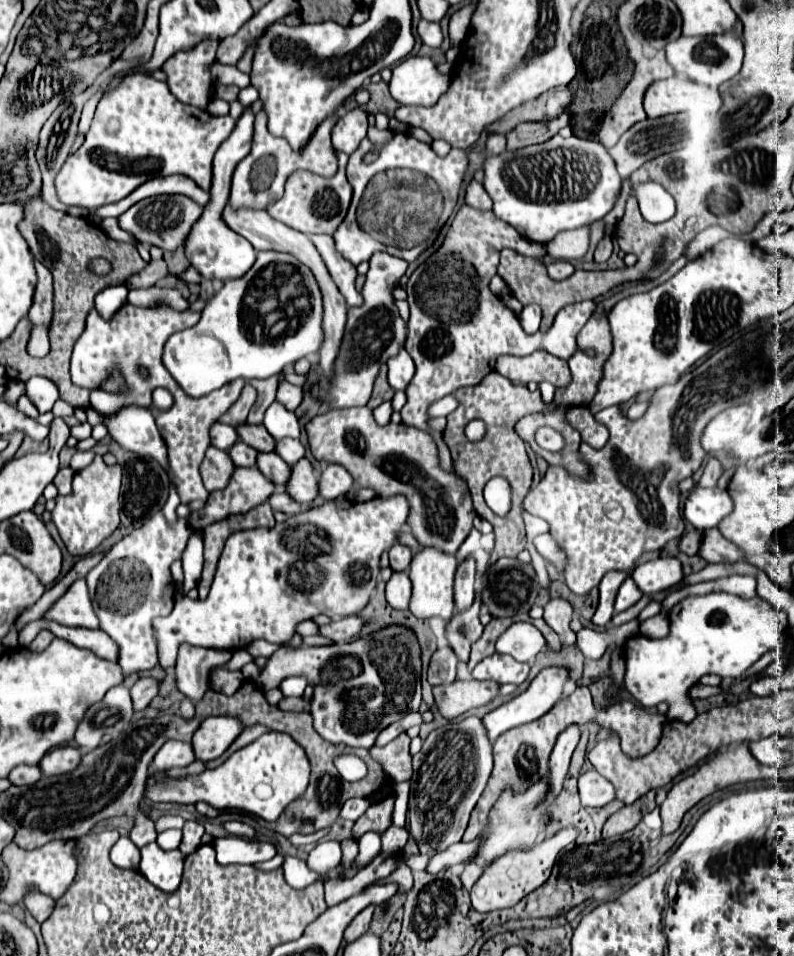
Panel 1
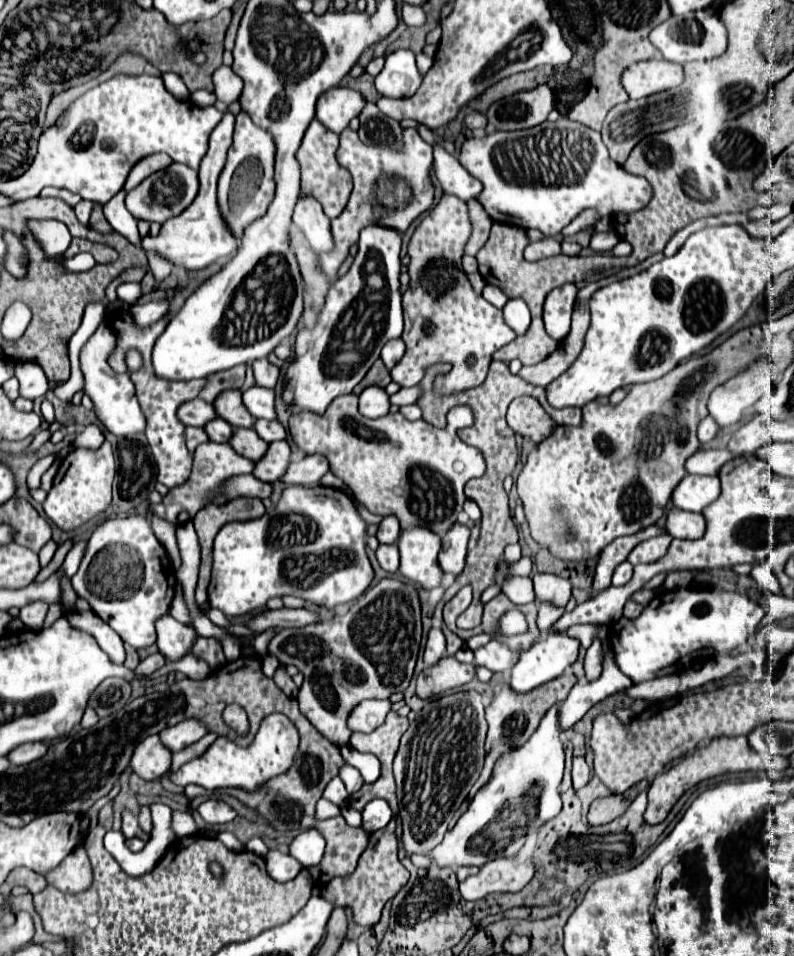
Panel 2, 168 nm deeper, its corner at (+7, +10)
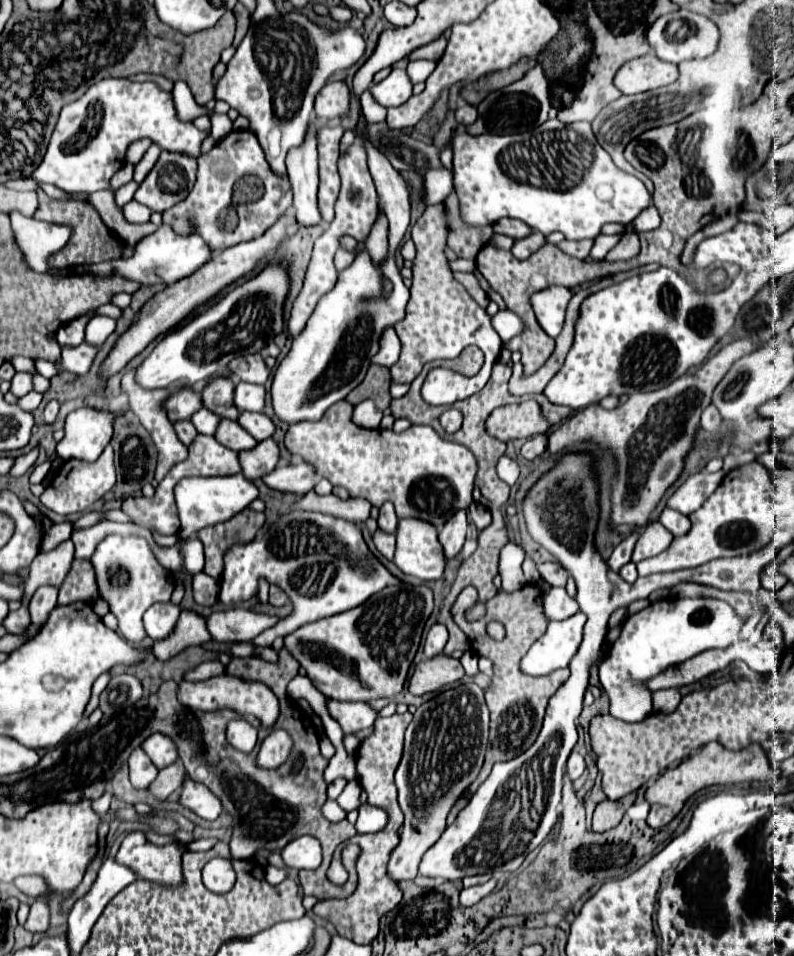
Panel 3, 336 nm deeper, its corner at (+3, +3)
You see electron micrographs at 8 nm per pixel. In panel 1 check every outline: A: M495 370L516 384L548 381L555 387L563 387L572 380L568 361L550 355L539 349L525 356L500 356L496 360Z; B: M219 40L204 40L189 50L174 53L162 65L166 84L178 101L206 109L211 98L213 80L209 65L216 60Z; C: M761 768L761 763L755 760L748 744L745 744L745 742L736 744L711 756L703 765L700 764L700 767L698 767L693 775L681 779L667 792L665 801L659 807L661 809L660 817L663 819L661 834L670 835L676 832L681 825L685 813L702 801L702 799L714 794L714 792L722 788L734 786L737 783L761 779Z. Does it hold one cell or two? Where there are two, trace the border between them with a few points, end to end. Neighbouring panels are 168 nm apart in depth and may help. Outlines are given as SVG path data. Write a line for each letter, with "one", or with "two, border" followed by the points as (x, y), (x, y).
A: one
B: one
C: one

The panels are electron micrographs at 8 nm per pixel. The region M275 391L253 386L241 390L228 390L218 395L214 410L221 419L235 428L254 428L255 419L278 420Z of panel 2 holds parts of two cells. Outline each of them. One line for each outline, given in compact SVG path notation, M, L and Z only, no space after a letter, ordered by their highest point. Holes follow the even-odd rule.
M253 386L242 391L242 401L255 419L274 421L278 420L274 394L272 389Z
M228 390L218 395L214 401L214 410L221 419L235 428L254 428L255 418L246 410L242 401L241 390Z

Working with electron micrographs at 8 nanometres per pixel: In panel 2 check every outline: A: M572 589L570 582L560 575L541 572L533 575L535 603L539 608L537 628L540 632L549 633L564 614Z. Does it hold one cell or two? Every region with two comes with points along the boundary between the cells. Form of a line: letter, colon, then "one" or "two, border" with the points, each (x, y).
A: two, border (538, 604), (540, 602), (548, 602), (563, 609)

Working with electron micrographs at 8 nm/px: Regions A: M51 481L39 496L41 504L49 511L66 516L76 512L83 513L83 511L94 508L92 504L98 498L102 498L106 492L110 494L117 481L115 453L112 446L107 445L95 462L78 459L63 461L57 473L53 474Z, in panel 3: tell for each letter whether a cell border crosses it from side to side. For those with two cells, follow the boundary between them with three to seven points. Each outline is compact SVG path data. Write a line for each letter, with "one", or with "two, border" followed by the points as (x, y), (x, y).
A: one

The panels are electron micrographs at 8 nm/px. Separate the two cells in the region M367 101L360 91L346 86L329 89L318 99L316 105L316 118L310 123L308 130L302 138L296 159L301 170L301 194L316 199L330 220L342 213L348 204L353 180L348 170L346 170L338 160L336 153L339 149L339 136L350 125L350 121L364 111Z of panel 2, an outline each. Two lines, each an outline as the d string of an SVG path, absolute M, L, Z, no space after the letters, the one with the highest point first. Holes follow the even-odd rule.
M346 86L334 87L318 99L316 118L327 130L340 136L352 119L359 118L366 104L360 91Z
M314 118L308 130L306 130L304 138L302 138L302 144L295 155L301 170L300 196L309 196L316 199L322 206L326 217L330 220L342 213L342 210L348 204L353 189L353 180L349 171L336 160L338 149L339 135L327 130L317 118Z

